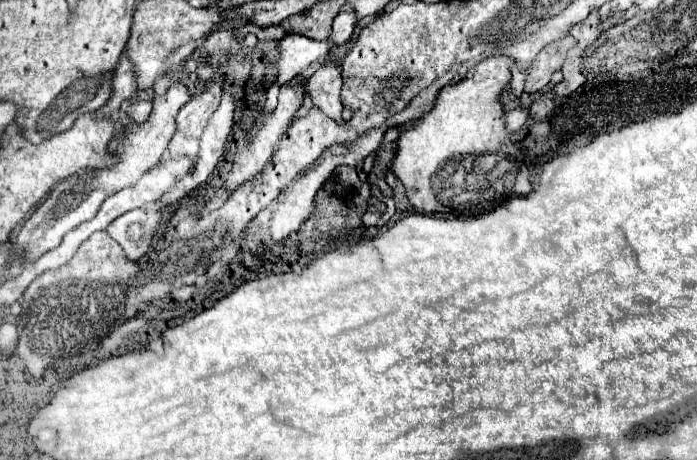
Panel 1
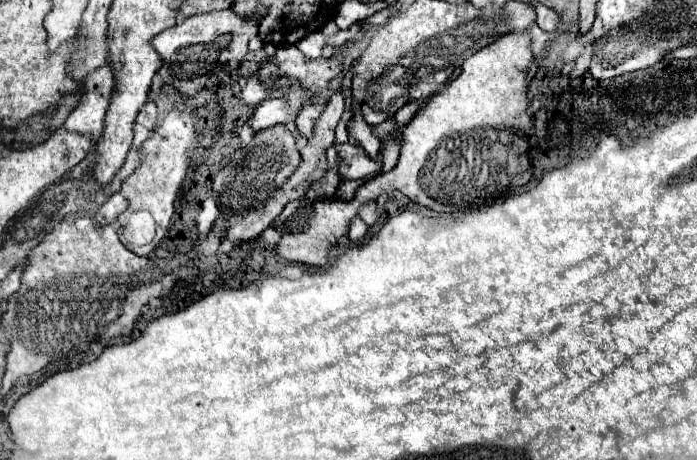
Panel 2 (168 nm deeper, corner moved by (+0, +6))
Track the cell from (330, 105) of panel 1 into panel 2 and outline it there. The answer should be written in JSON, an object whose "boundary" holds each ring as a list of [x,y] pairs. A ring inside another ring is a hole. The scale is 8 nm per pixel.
{"boundary":[[[301,85],[297,89],[291,91],[291,95],[287,97],[277,97],[277,99],[265,99],[263,103],[259,103],[249,119],[249,125],[255,131],[273,127],[273,125],[287,125],[295,121],[295,113],[299,113],[299,109],[303,105],[307,105],[307,101],[311,101],[311,91],[303,89]]]}

